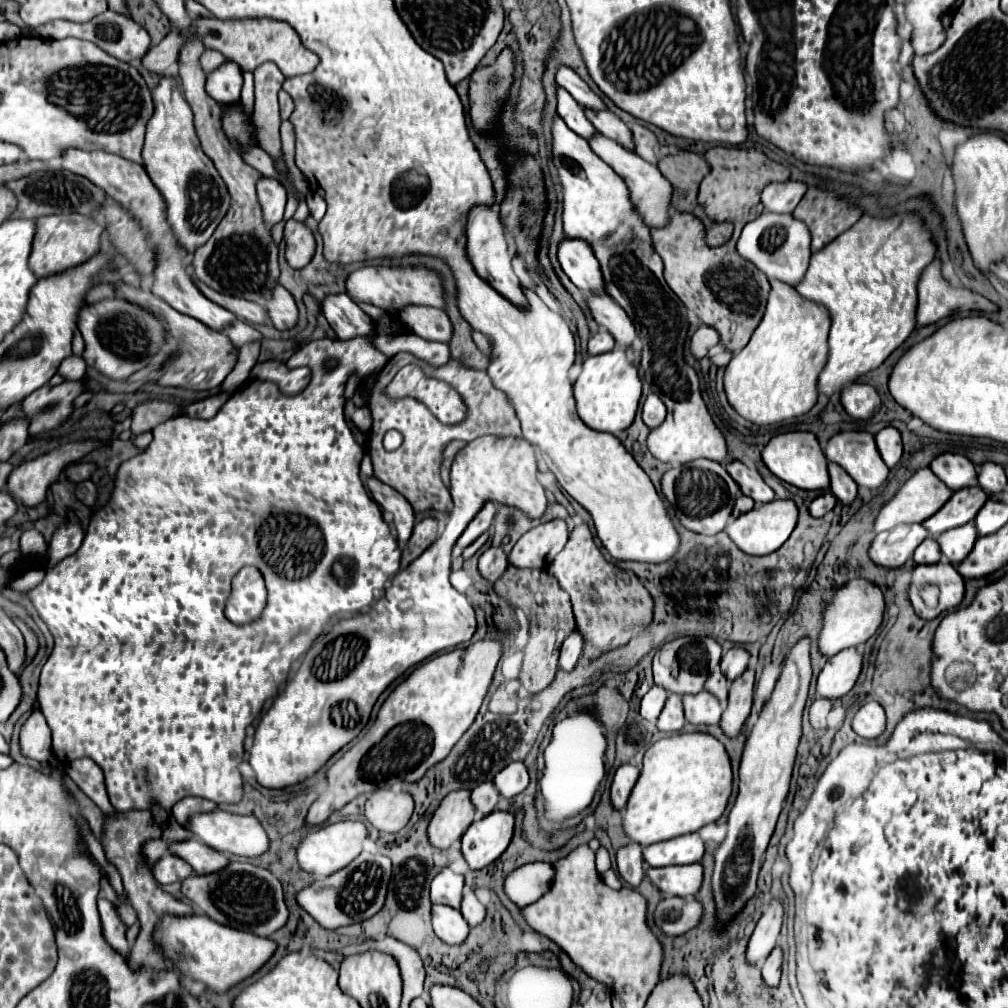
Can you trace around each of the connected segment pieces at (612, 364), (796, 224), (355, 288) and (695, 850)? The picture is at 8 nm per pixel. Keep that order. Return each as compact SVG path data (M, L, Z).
M622 348L590 356L582 366L578 380L574 382L574 400L578 416L586 426L598 432L618 434L626 430L634 422L640 394L642 382L638 376L638 368L632 362L628 362L626 352Z
M764 212L760 218L752 220L750 224L744 226L742 236L736 244L736 252L754 264L760 272L766 274L766 278L780 280L784 284L796 286L804 278L808 270L808 260L810 260L810 234L804 222L796 220L792 214L772 214Z
M360 268L352 272L346 280L346 294L356 304L372 304L384 312L388 310L402 310L408 304L430 304L436 308L444 308L442 300L442 282L438 274L428 272L424 268Z
M684 834L666 842L644 848L642 856L650 866L672 866L672 864L694 864L704 854L704 842L698 834Z

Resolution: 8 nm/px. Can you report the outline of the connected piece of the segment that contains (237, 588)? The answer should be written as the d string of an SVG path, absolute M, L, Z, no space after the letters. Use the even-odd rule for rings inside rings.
M246 566L232 580L232 594L226 602L226 618L234 624L256 620L266 606L264 578L258 568Z

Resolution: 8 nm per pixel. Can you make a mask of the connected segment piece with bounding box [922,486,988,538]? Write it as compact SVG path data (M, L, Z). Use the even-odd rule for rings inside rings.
M978 486L958 490L934 516L924 520L922 526L930 532L932 538L938 538L946 530L968 524L978 514L978 510L984 506L986 498L988 494L984 494L984 490L980 490Z

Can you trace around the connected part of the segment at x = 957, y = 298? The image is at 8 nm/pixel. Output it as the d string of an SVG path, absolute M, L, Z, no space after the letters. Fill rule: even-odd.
M934 260L924 268L918 282L916 328L936 324L938 320L960 312L988 312L986 308L998 306L980 294L950 286L940 274L940 260Z

